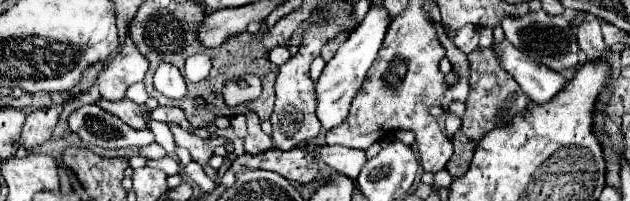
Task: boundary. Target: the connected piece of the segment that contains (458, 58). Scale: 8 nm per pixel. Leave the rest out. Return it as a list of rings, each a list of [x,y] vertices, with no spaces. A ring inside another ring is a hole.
[[[436,24],[436,32],[438,32],[438,40],[444,44],[444,48],[446,48],[446,58],[452,62],[452,66],[456,68],[456,72],[460,74],[462,72],[462,68],[464,66],[468,66],[468,60],[466,60],[466,54],[462,52],[462,50],[458,50],[456,46],[454,46],[454,42],[452,40],[448,40],[448,36],[444,36],[444,30],[440,28],[440,24]]]

